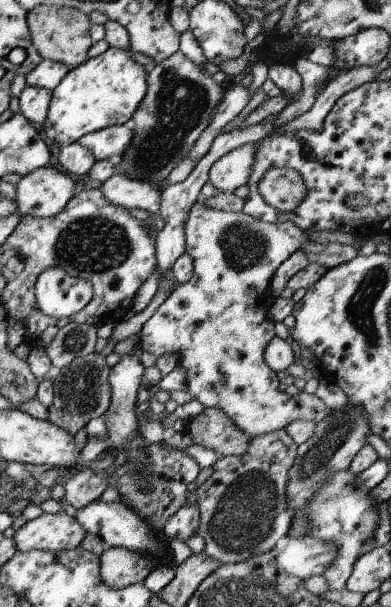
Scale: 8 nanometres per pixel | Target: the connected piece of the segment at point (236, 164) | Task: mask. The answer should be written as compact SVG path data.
M257 141L238 146L215 160L207 172L209 182L222 193L232 193L243 186L251 174L255 148Z

